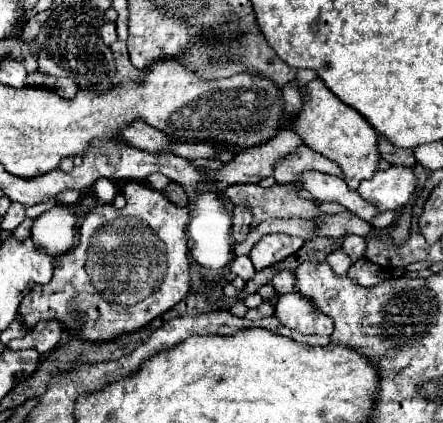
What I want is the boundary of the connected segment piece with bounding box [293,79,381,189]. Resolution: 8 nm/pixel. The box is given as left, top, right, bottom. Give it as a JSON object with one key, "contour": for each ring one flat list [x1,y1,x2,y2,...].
{"contour":[[313,79,305,91,309,93,309,99,303,103,303,111,295,117,293,129,303,137,307,147,335,161,345,173,345,183,351,189,357,189,363,179,371,179,379,171,379,135,375,129,371,129,371,123,359,111,353,111,349,105,339,101,339,97,335,97,323,81]]}

